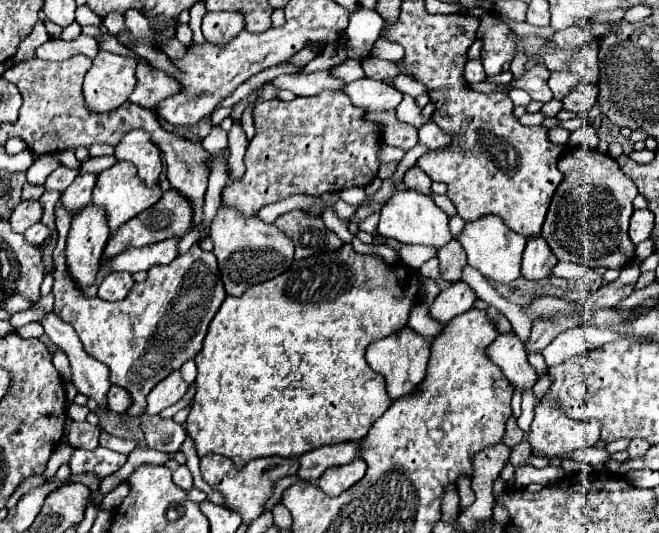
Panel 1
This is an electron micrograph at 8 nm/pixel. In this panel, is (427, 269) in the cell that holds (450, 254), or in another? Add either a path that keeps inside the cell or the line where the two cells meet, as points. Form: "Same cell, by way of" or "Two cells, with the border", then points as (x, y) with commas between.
Two cells, with the border (437, 256), (439, 260), (439, 269), (441, 277), (444, 280), (453, 283)

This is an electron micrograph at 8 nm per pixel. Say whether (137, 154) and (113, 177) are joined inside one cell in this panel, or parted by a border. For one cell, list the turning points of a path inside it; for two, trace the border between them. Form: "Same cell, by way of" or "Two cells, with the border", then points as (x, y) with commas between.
Two cells, with the border (118, 161), (131, 162), (136, 167), (138, 176), (146, 183), (146, 186), (154, 187), (159, 183)

